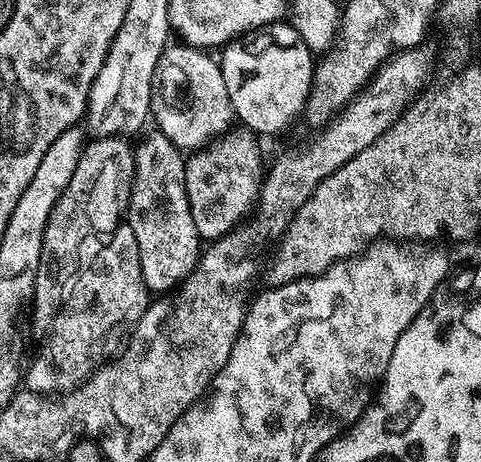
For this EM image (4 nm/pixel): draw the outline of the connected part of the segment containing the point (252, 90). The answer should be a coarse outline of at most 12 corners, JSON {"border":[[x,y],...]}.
{"border":[[291,24],[219,55],[233,115],[257,136],[305,113],[314,55]]}

